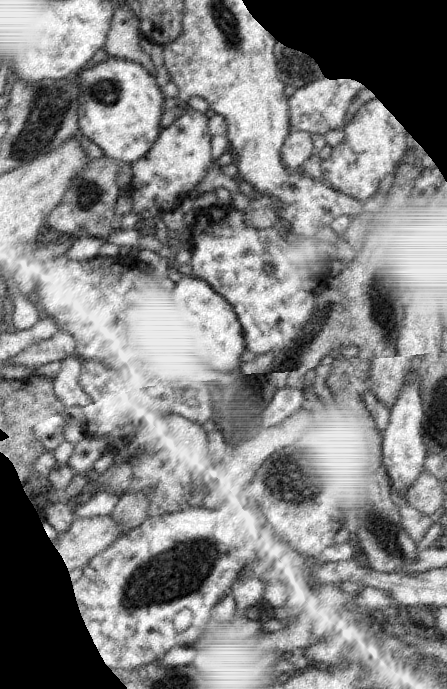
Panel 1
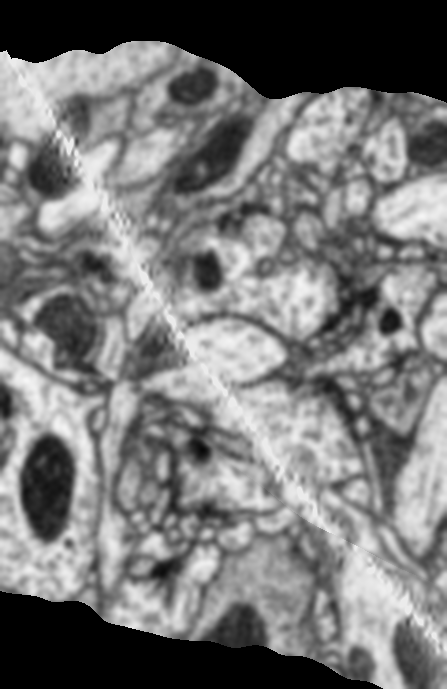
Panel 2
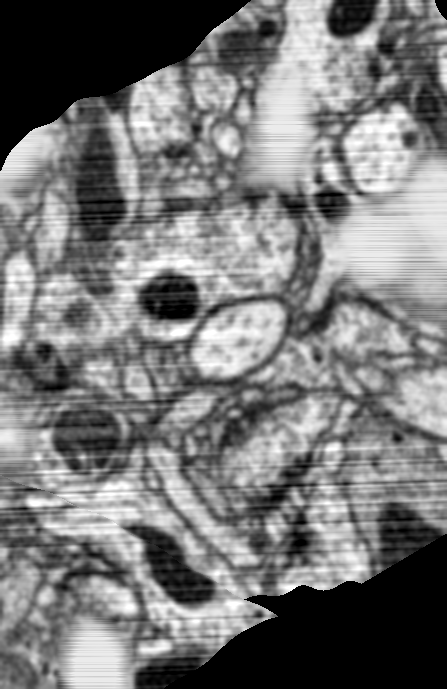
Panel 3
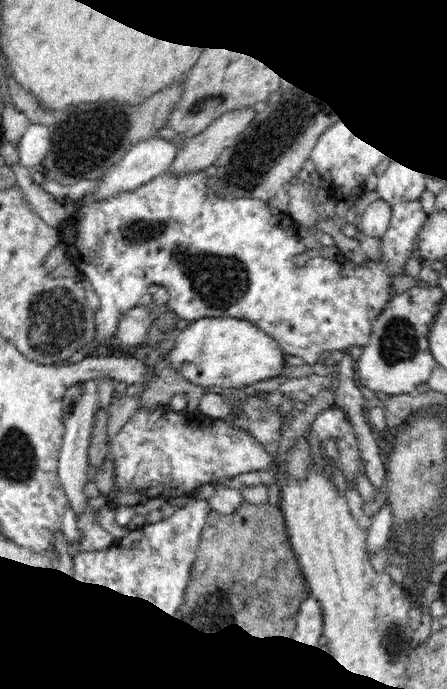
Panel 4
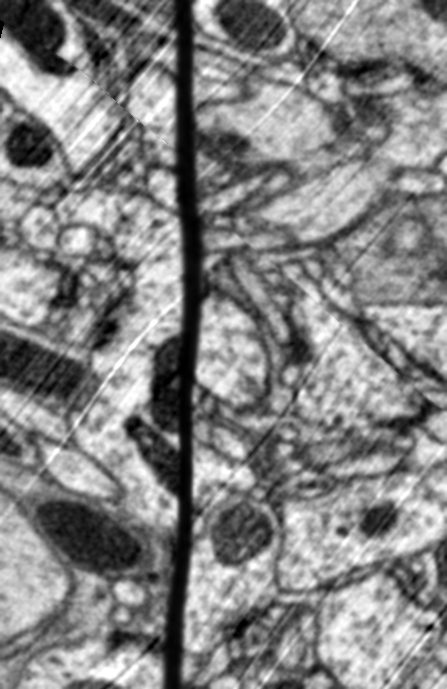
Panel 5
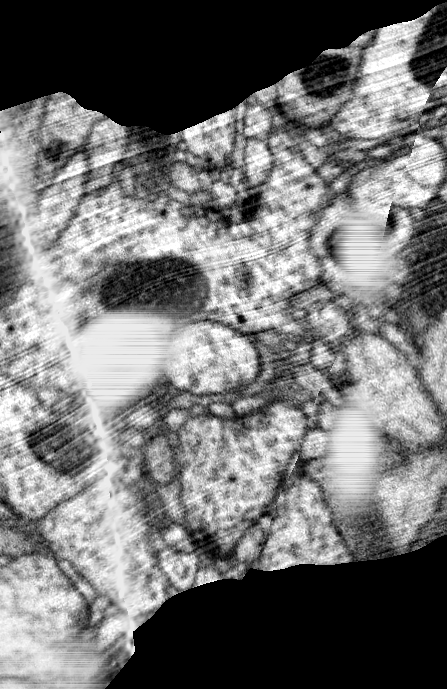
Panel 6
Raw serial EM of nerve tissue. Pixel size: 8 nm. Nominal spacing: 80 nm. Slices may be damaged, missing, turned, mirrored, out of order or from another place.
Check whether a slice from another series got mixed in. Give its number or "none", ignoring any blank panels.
none

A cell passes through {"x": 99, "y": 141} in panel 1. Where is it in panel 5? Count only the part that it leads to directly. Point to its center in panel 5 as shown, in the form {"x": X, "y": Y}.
{"x": 160, "y": 114}

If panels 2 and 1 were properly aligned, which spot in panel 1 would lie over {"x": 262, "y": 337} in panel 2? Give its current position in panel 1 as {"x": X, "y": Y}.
{"x": 209, "y": 301}

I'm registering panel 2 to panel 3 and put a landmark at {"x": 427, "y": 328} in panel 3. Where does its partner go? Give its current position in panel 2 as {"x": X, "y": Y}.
{"x": 363, "y": 475}

